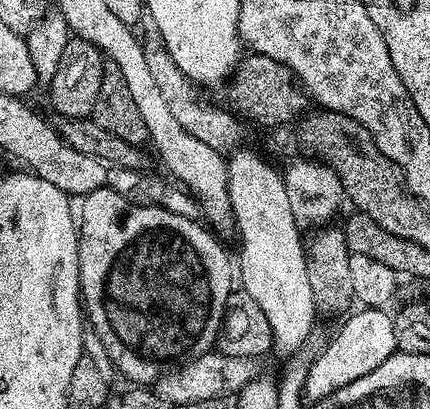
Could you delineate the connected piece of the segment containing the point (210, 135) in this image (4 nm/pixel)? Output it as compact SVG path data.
M146 41L144 48L151 77L155 80L155 85L159 87L159 92L165 102L170 106L172 114L179 119L179 124L183 124L183 128L187 128L187 132L191 132L191 136L195 136L195 140L207 144L207 148L215 148L222 152L236 151L242 145L241 126L237 123L238 115L228 109L225 111L220 110L217 106L208 106L193 91L196 90L194 83L190 82L185 73L173 63L171 56L165 51L164 45L160 41Z

